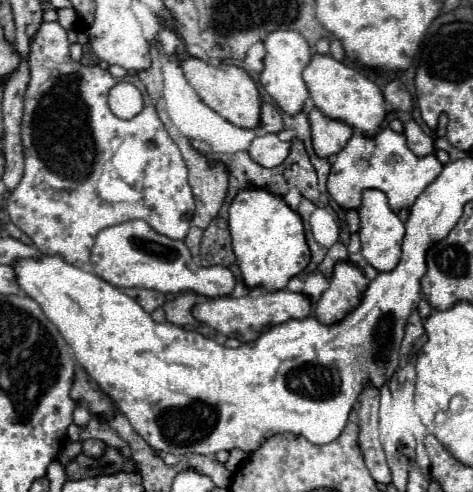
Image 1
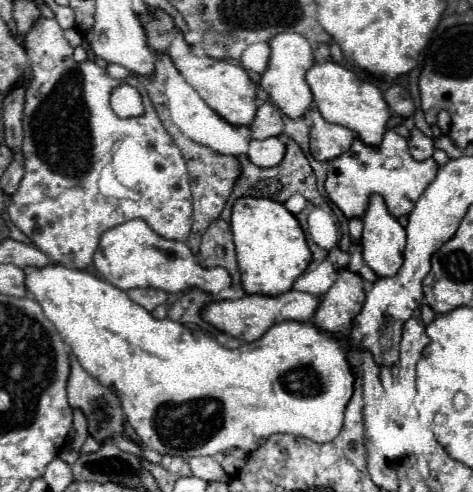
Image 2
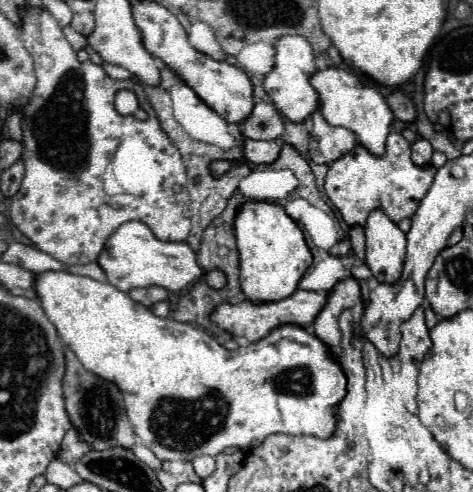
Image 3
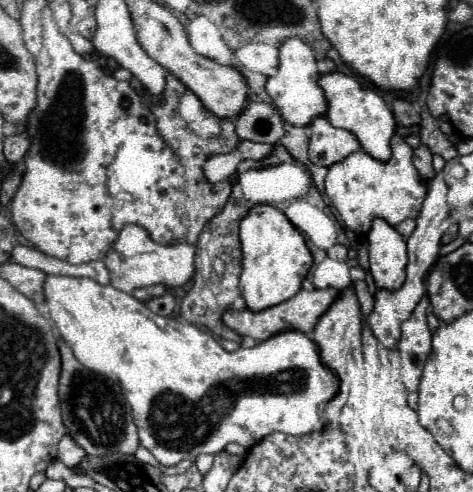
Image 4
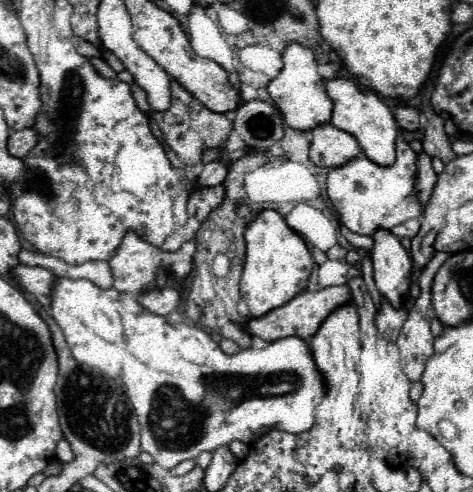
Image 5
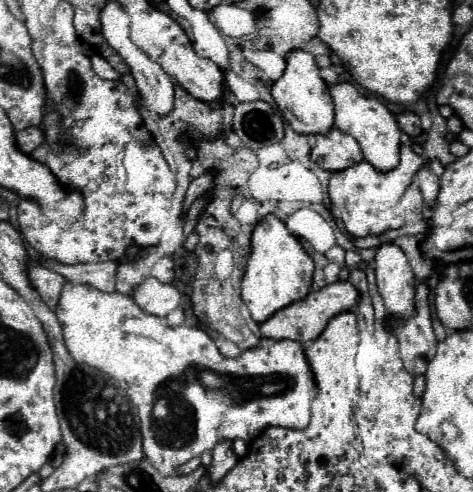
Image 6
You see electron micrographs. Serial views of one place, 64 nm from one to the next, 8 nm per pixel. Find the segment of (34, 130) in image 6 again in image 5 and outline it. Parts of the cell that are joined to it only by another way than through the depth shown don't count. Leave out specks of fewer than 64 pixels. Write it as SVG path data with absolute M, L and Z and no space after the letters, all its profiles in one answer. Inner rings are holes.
M24 128L24 130L12 132L10 140L8 140L8 150L12 156L24 158L36 146L36 140L38 140L38 136L36 136L34 128Z

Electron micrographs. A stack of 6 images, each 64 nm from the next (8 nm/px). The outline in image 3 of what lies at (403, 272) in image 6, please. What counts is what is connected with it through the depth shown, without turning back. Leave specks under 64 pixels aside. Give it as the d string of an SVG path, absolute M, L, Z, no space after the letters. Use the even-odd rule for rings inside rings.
M374 210L364 226L366 266L380 284L396 284L406 256L406 234L382 212Z

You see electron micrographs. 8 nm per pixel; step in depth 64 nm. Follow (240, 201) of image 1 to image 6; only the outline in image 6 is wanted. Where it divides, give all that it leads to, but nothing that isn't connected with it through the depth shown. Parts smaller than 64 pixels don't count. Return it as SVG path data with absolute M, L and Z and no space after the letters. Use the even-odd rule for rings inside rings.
M266 216L252 234L252 254L242 278L242 300L252 318L262 324L292 302L304 300L312 288L314 262L304 252L300 240L288 232L276 216Z

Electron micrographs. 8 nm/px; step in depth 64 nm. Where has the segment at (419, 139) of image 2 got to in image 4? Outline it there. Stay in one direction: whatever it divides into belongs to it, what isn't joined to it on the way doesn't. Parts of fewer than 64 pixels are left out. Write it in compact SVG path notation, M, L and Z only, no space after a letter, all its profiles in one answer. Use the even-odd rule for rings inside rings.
M420 146L414 150L414 166L424 182L434 178L434 168L432 168L432 154L426 146Z

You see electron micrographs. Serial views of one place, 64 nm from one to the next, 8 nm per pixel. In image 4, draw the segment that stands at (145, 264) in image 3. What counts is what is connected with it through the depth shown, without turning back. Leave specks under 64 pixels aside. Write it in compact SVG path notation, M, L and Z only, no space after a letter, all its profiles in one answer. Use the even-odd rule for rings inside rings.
M128 224L122 228L118 240L112 244L112 250L106 254L104 264L110 270L112 286L126 294L132 294L136 288L154 286L154 284L164 284L168 288L186 284L194 276L194 252L196 248L188 242L176 246L162 246L150 240L144 228Z

